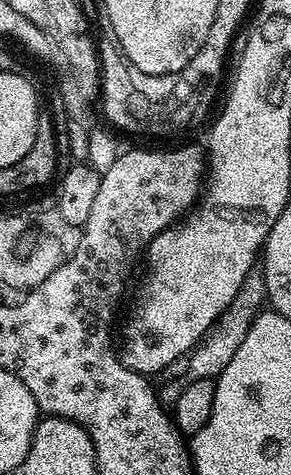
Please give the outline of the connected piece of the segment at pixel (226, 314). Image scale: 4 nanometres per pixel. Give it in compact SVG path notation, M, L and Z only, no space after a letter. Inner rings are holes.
M254 266L249 270L247 276L243 280L243 284L240 285L239 292L236 293L235 299L231 304L222 312L220 317L217 318L217 322L212 329L199 341L190 353L190 356L186 359L187 368L186 371L176 378L164 379L164 383L158 385L158 398L162 402L162 405L172 406L177 403L180 394L187 388L187 384L194 383L195 380L203 379L216 379L222 374L223 368L231 362L233 356L235 356L236 349L243 342L244 337L250 330L250 326L254 319L260 313L264 302L266 301L266 286L264 269L259 266Z

